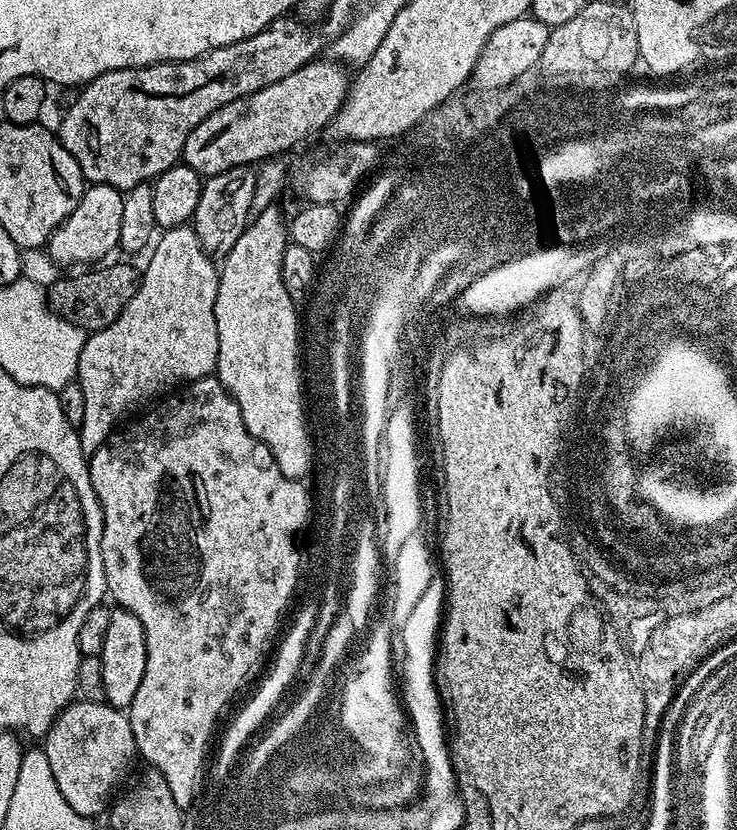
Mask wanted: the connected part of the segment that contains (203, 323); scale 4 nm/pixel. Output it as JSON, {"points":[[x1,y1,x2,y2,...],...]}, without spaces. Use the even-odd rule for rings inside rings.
{"points":[[188,224,161,231,151,245,151,252,148,265,143,265,138,290,134,298,130,298,126,310,122,310,110,326,91,333,85,339,88,341,78,348,80,357,74,365,74,376,86,398,86,410,78,431,82,450,89,458,98,446,112,437,118,426,131,417,128,416,131,412,139,413,173,390,192,384,198,378,211,376,216,371,218,322,214,318,214,302,218,298,220,273,213,257,202,250,202,242,198,242,195,228]]}

